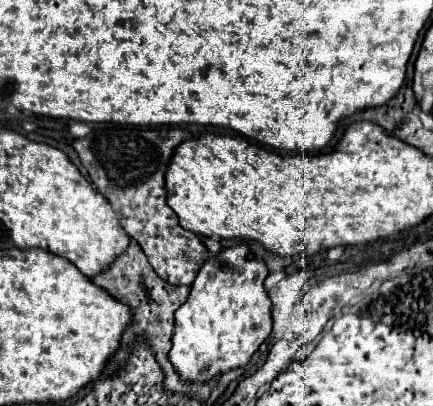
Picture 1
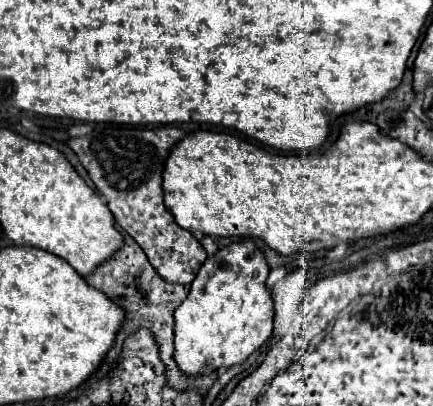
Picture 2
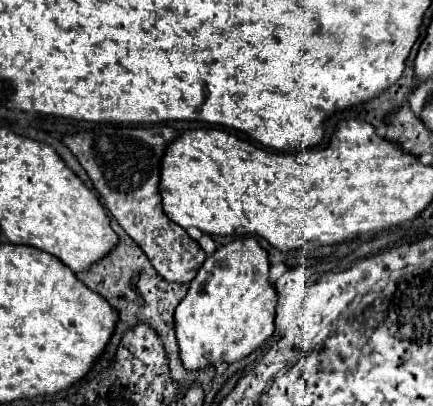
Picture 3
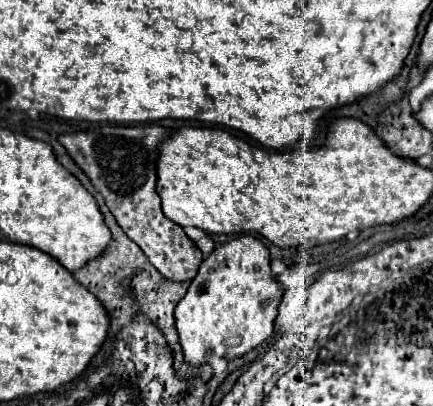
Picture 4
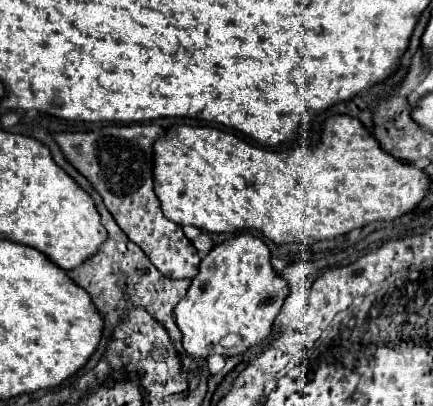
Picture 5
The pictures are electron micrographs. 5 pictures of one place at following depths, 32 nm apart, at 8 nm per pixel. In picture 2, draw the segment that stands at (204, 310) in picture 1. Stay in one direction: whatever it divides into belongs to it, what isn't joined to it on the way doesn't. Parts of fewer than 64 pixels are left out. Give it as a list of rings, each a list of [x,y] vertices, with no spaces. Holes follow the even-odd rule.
[[[234,242],[226,248],[220,248],[216,256],[208,256],[200,272],[196,274],[194,282],[190,284],[188,298],[176,308],[176,328],[174,328],[174,362],[186,376],[204,376],[212,374],[220,368],[232,368],[248,360],[252,352],[256,352],[272,334],[272,316],[274,316],[274,302],[270,290],[266,288],[268,278],[268,264],[262,254],[254,250],[254,244]]]

